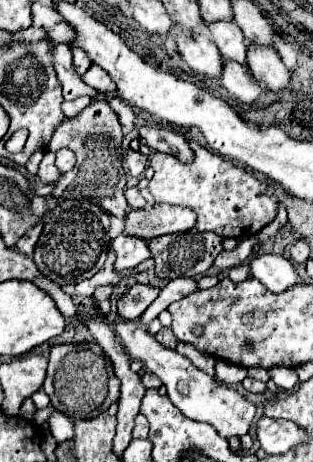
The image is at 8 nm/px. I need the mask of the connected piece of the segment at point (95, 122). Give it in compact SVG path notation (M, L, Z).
M94 100L88 108L84 108L76 118L64 120L52 136L80 136L80 154L74 166L74 174L62 174L60 182L54 184L54 198L74 198L74 200L90 200L104 208L108 214L126 218L128 204L124 198L126 188L126 172L122 168L122 128L118 116L108 106L108 102Z

